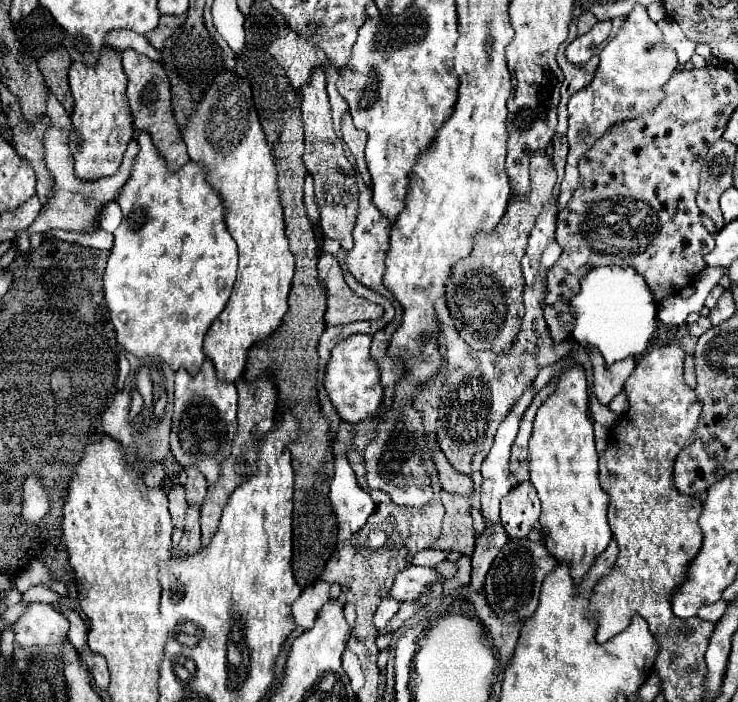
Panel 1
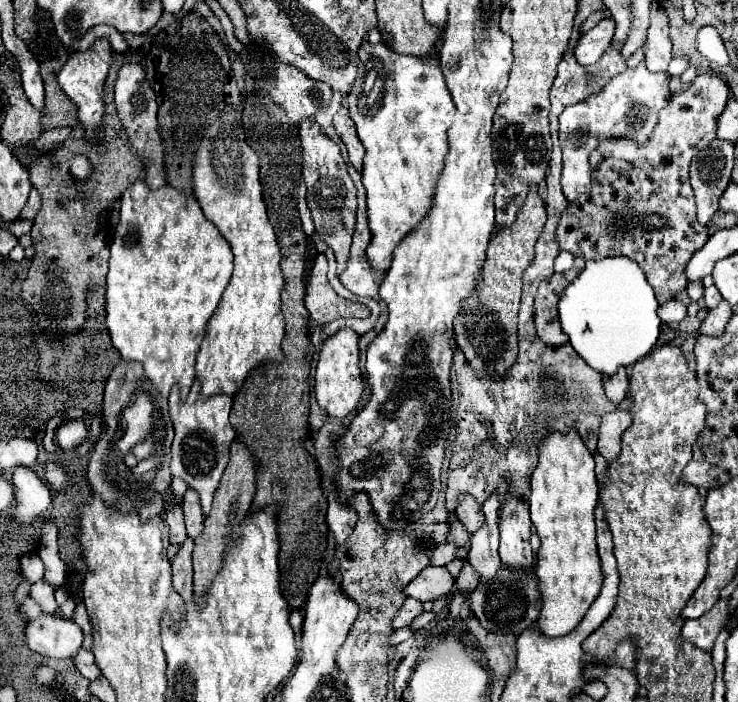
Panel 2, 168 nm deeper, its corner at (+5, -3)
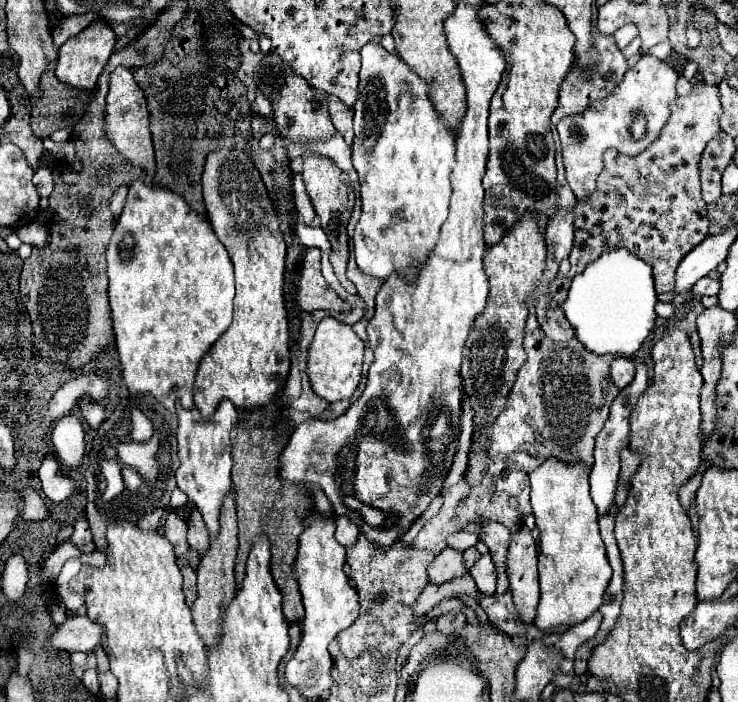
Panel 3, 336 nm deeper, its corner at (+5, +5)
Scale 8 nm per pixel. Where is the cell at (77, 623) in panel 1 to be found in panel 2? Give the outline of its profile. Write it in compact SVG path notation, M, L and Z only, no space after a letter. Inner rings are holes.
M81 649L81 651L73 657L73 663L75 663L77 671L79 671L83 677L87 677L87 679L99 679L99 677L101 677L101 671L99 671L99 667L97 667L95 661L93 661L93 653L91 653L91 651Z

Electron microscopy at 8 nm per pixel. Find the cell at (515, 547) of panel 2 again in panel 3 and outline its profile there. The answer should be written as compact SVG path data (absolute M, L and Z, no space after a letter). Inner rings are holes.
M527 529L511 533L511 545L507 553L507 575L511 581L511 595L519 609L519 619L525 625L533 625L539 603L537 581L537 547Z

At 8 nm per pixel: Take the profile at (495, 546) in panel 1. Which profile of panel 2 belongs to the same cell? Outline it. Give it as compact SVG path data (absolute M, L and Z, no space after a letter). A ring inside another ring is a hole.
M455 593L453 601L451 601L451 615L453 617L467 617L471 613L471 607L467 605L467 597L469 593Z

